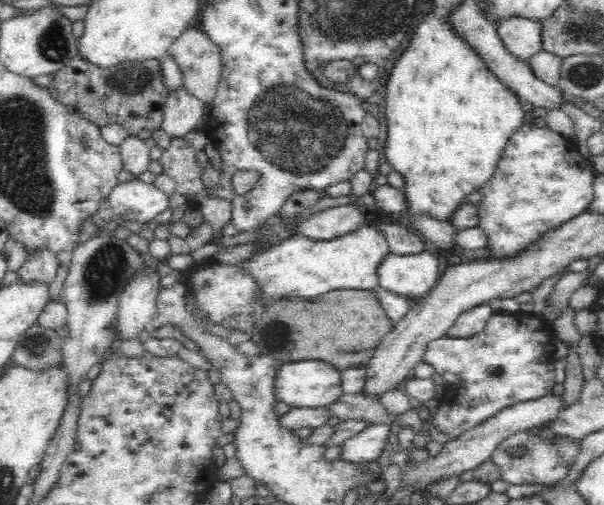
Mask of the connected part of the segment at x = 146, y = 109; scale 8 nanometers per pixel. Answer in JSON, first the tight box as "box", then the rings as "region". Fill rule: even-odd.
{"box":[47,57,169,135],"region":[[[77,57],[56,72],[47,89],[50,97],[72,114],[80,115],[99,127],[112,123],[122,125],[129,135],[148,134],[161,126],[164,104],[169,94],[162,83],[159,60],[122,62],[114,69],[104,70]]]}

